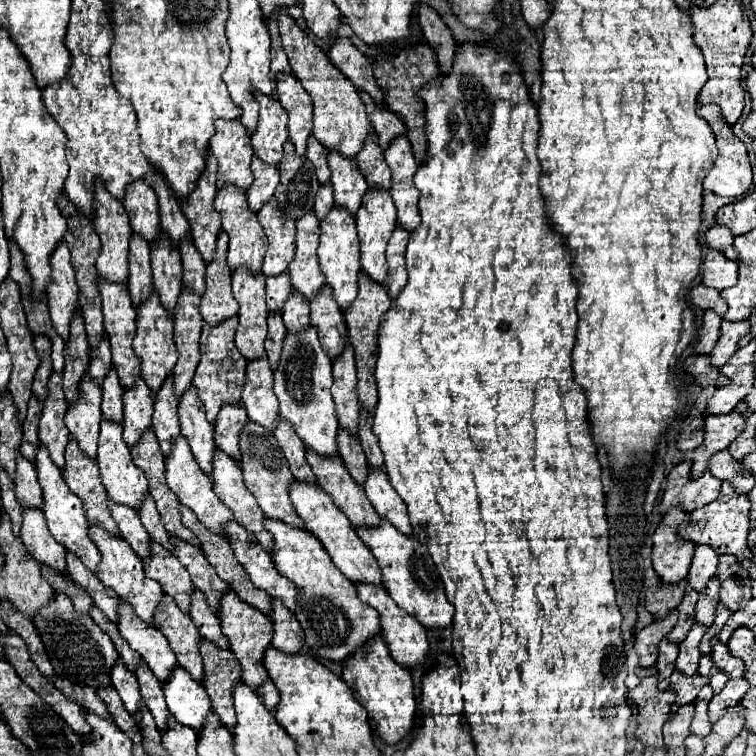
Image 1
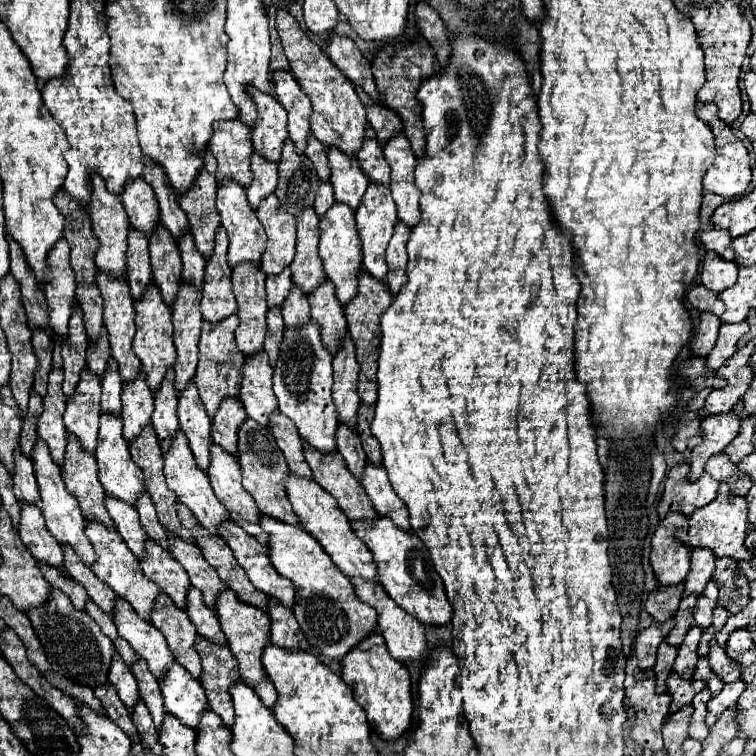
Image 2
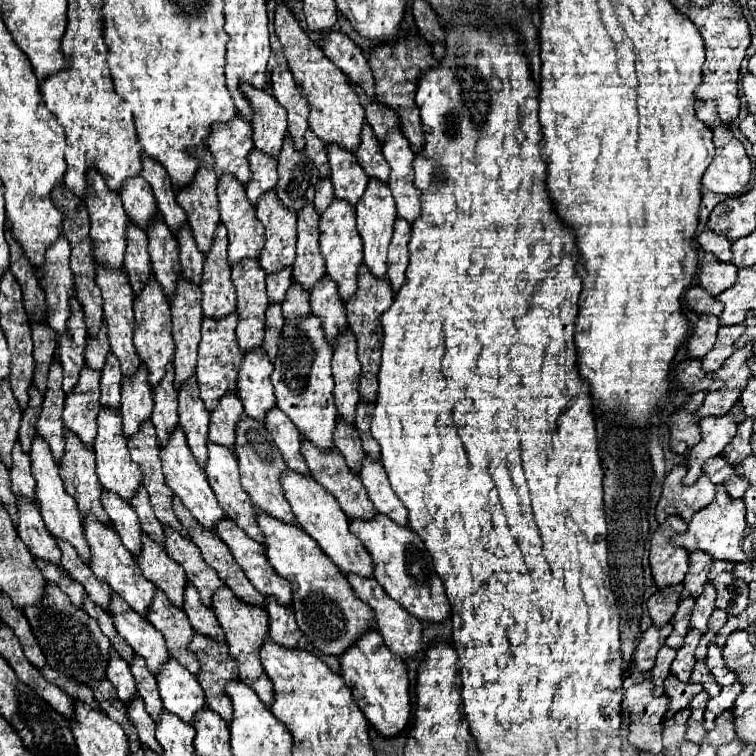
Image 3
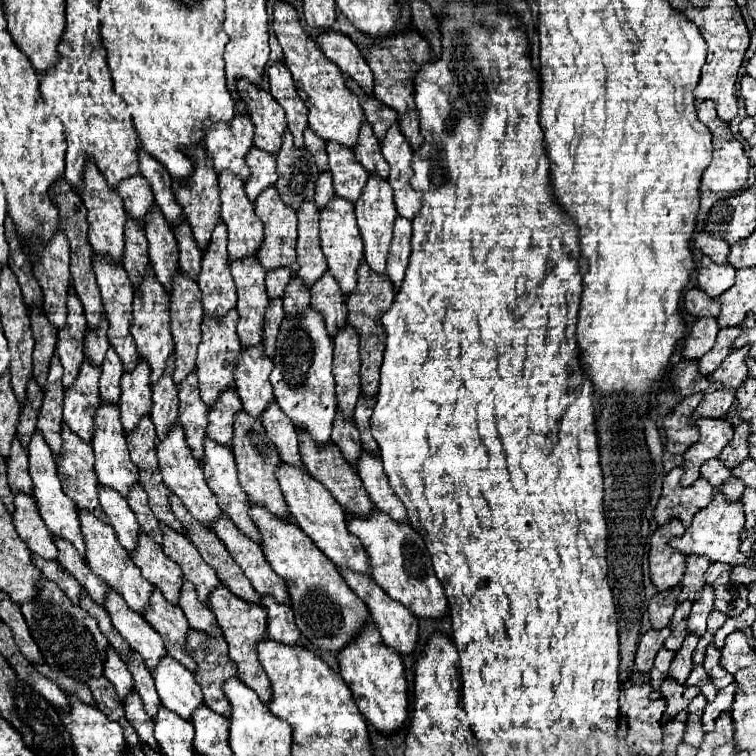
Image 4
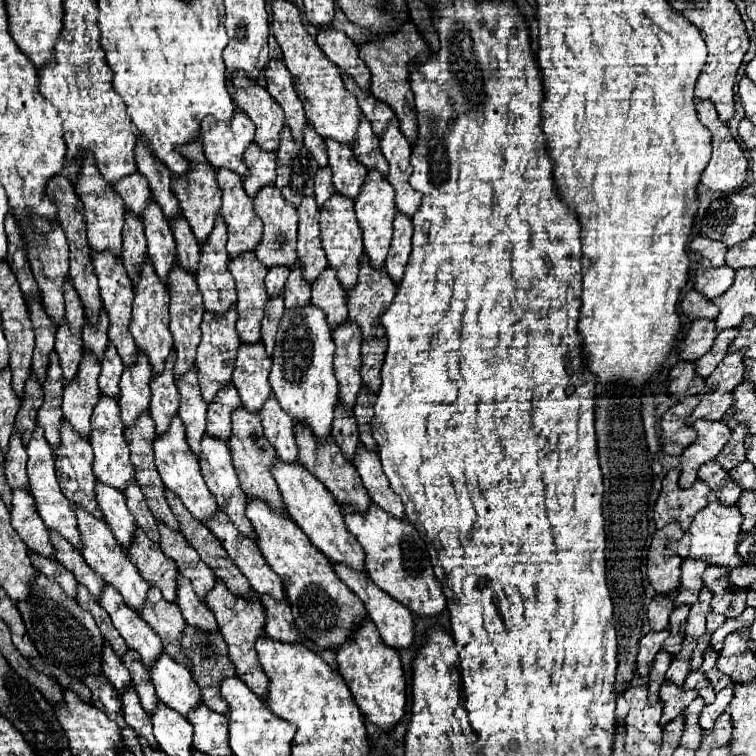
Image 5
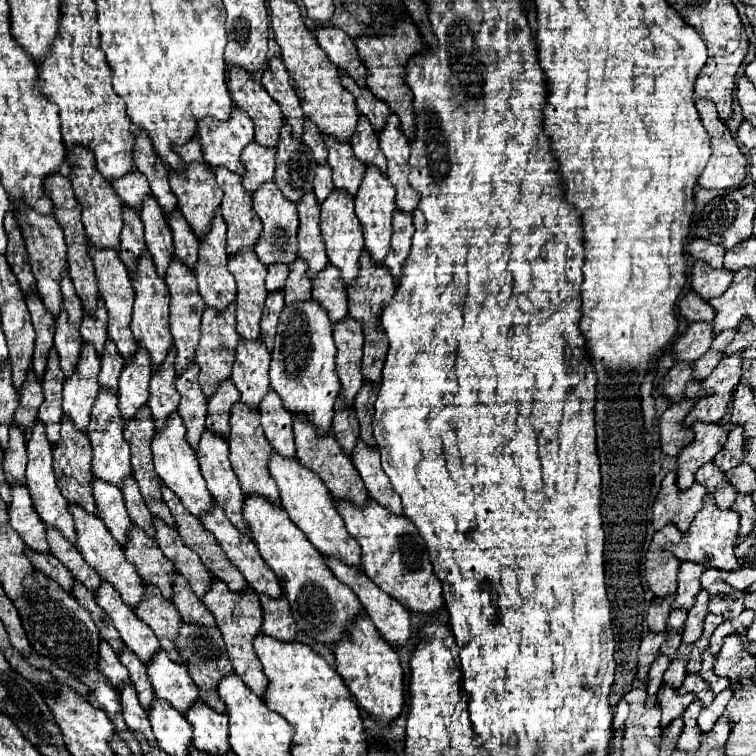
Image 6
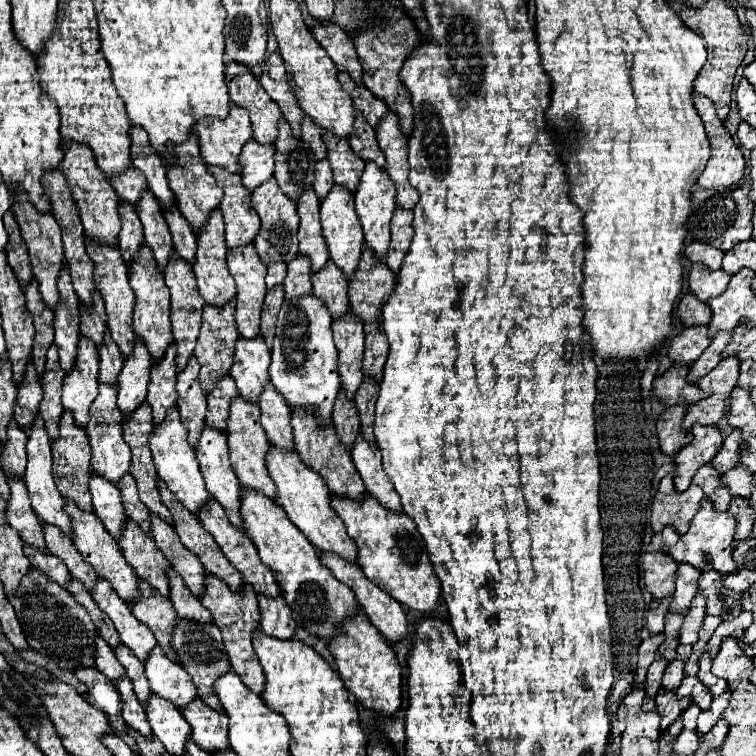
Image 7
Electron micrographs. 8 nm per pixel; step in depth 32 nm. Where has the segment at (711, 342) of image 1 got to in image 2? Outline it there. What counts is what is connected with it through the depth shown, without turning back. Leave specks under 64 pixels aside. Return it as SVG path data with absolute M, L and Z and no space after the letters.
M702 312L700 316L700 326L696 332L696 338L692 340L692 352L696 356L708 356L710 350L716 344L718 338L718 328L720 328L720 318L712 312Z

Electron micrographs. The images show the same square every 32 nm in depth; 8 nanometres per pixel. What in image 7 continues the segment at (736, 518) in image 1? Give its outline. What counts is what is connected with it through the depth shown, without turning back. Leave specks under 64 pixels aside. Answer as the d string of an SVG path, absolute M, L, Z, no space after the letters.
M704 498L702 500L702 510L692 518L690 530L680 538L676 546L670 546L670 556L676 562L686 562L692 566L698 566L700 570L718 570L722 574L728 574L736 568L736 562L732 558L732 542L736 534L736 518L730 512L718 512L714 504Z

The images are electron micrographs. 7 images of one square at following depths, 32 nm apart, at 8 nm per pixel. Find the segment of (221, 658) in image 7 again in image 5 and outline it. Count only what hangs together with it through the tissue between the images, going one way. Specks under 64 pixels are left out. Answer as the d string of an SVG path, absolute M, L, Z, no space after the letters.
M186 626L184 630L184 636L182 636L182 652L192 660L192 676L196 680L196 684L202 688L202 702L218 712L218 714L228 714L228 704L224 702L222 694L220 694L220 684L224 678L228 676L234 676L236 670L234 670L234 664L230 662L228 658L228 646L222 638L220 632L206 632L206 630L198 630L198 628L192 628L192 626Z

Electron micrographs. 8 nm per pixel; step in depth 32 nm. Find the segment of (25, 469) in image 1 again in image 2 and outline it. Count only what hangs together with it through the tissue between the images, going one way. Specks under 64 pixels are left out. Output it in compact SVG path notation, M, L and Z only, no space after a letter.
M20 450L14 452L14 494L18 498L20 504L40 504L40 490L38 490L38 482L36 482L36 474L34 474L34 466L32 460L26 458Z

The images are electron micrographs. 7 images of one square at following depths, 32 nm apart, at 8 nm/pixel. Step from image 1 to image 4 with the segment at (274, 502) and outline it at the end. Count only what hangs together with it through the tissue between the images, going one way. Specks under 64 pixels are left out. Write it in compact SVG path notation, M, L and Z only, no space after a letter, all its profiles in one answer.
M244 410L238 414L238 418L234 422L232 452L234 452L234 458L236 458L236 466L238 466L240 486L248 494L250 502L264 506L268 512L272 512L278 518L292 520L292 514L288 510L288 504L284 502L284 494L282 494L280 484L278 484L278 478L276 478L278 466L282 466L282 458L280 458L276 446L272 444L272 440L264 434L262 420L250 418Z

